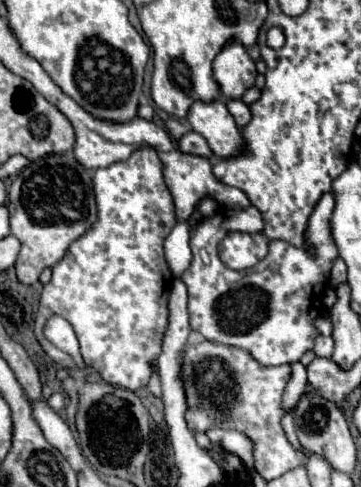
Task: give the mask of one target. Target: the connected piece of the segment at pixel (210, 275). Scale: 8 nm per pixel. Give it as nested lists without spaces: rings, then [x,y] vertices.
[[[326,192],[318,200],[318,204],[310,216],[308,230],[306,230],[306,238],[314,246],[316,258],[308,258],[308,254],[302,248],[294,248],[292,244],[288,244],[284,240],[272,240],[268,244],[268,256],[260,264],[256,264],[254,268],[244,270],[244,272],[234,272],[220,262],[218,243],[230,232],[230,226],[234,226],[234,220],[258,220],[258,210],[254,206],[250,206],[246,210],[224,208],[216,216],[200,220],[198,228],[194,230],[194,234],[190,238],[190,248],[192,248],[190,268],[186,270],[184,278],[180,278],[180,280],[184,280],[184,284],[188,288],[188,312],[190,312],[192,330],[200,332],[206,340],[246,350],[260,366],[292,364],[292,362],[300,360],[302,354],[306,350],[310,350],[314,344],[316,330],[312,326],[312,320],[320,314],[324,286],[328,282],[332,262],[338,256],[338,248],[334,244],[332,230],[330,230],[332,214],[334,214],[334,194]]]

